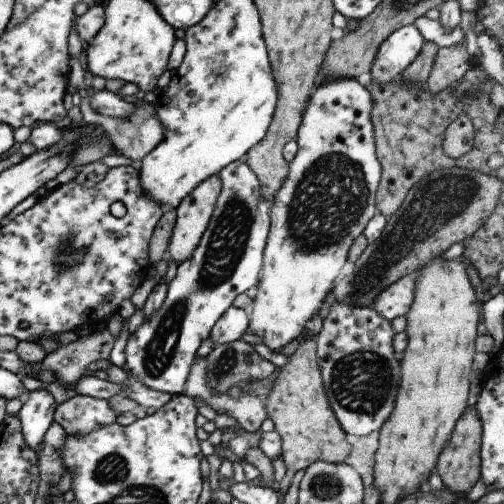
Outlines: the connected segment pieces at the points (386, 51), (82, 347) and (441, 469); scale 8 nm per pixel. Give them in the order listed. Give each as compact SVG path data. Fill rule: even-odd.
M414 24L404 25L391 32L377 50L369 70L371 80L377 84L387 85L394 79L401 78L406 67L416 60L425 43Z
M106 326L101 331L91 330L86 335L79 335L77 340L69 344L62 345L56 350L46 355L46 358L38 364L34 364L30 369L19 373L21 376L33 376L33 374L40 368L49 368L57 374L57 380L66 388L75 385L85 374L88 364L96 362L96 360L110 360L110 351L114 346L115 336L110 332Z
M468 405L462 416L456 421L454 430L439 454L437 470L443 480L443 486L457 495L467 494L481 479L481 440L483 437L483 424L474 405Z

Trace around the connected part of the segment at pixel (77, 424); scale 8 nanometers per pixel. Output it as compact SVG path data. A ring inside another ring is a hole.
M75 395L55 410L55 421L68 435L81 437L98 427L116 423L117 416L106 399L94 399L88 395Z

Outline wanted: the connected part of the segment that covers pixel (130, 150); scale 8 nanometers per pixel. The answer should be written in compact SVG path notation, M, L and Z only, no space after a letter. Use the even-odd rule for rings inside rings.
M70 56L68 59L69 71L68 80L72 86L77 87L78 92L81 96L80 110L83 114L83 120L90 125L101 124L104 128L104 132L107 136L107 140L113 147L116 154L126 156L130 160L142 160L145 156L148 156L159 142L165 137L164 129L165 126L161 123L159 119L157 109L154 104L143 101L140 97L140 101L137 101L138 106L125 117L113 117L104 116L103 114L98 114L96 111L92 110L91 104L88 98L88 90L85 88L84 84L84 70L81 66L81 62L78 57Z

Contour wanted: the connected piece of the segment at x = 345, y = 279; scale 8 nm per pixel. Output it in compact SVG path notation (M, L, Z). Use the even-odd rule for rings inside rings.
M467 168L431 170L406 195L402 206L387 220L380 238L368 243L354 263L354 271L343 273L333 286L335 300L372 307L377 294L406 275L415 275L452 244L471 237L494 212L502 192L502 181L490 173Z

